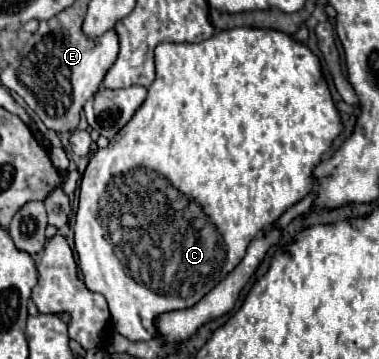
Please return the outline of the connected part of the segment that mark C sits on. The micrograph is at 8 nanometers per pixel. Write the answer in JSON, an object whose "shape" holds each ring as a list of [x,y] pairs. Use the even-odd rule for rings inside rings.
{"shape":[[[235,27],[217,31],[201,43],[161,43],[155,49],[157,77],[149,87],[145,103],[137,109],[131,121],[109,141],[105,149],[97,149],[89,157],[89,165],[79,185],[79,209],[75,215],[75,251],[79,267],[89,291],[105,295],[111,311],[115,331],[131,341],[151,341],[155,337],[155,317],[173,309],[193,307],[205,293],[209,293],[227,273],[231,273],[245,255],[253,237],[271,227],[291,205],[311,193],[313,169],[325,153],[329,153],[335,137],[343,131],[339,113],[331,99],[327,81],[321,73],[319,59],[289,35],[271,29]]]}

